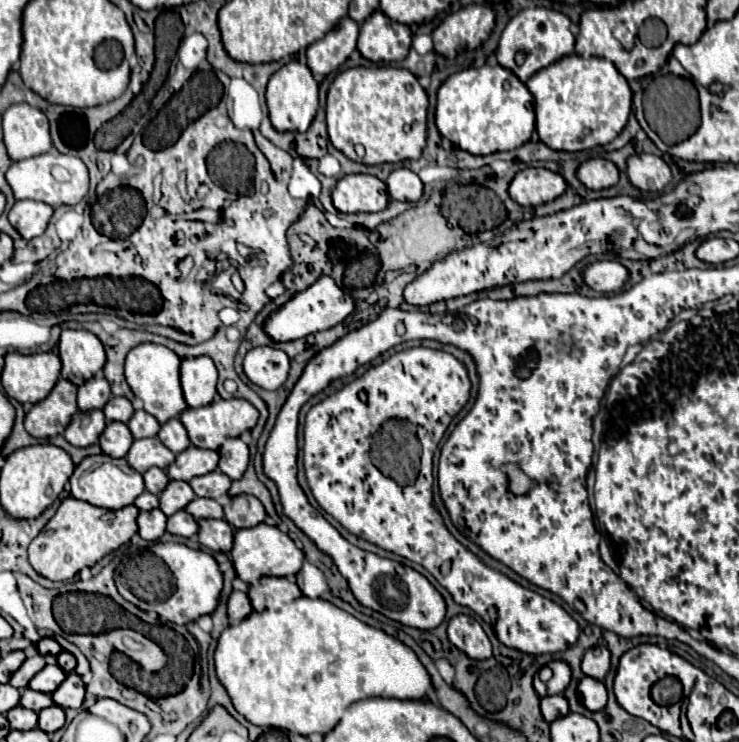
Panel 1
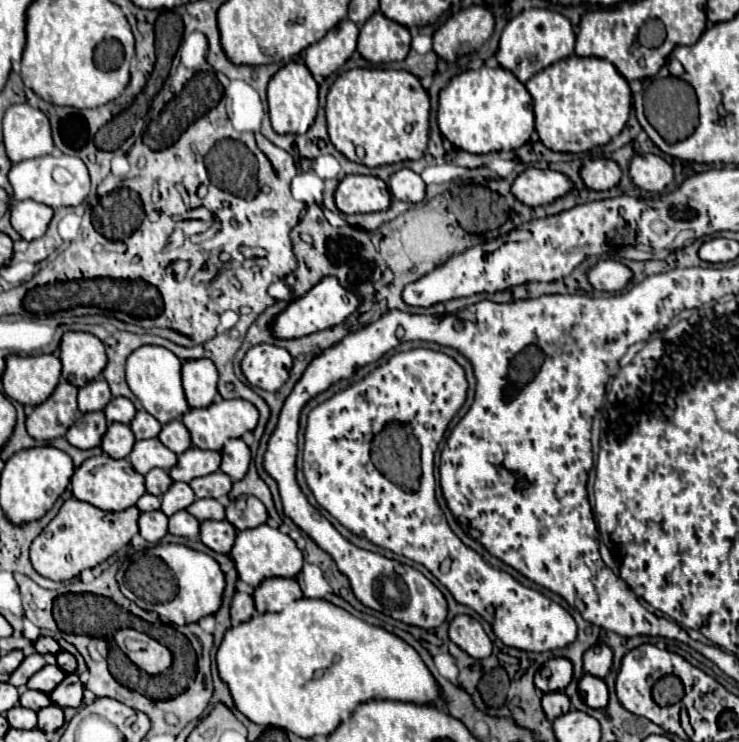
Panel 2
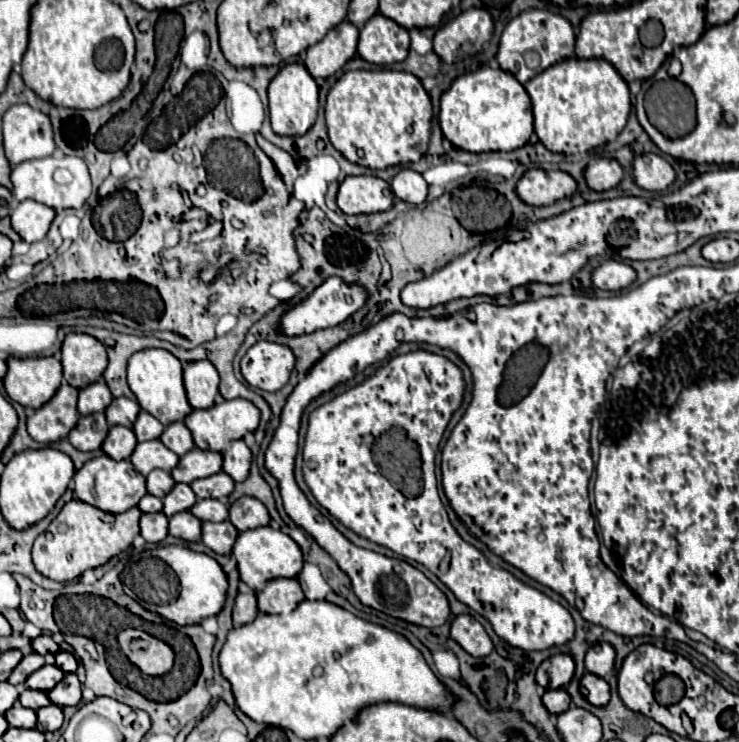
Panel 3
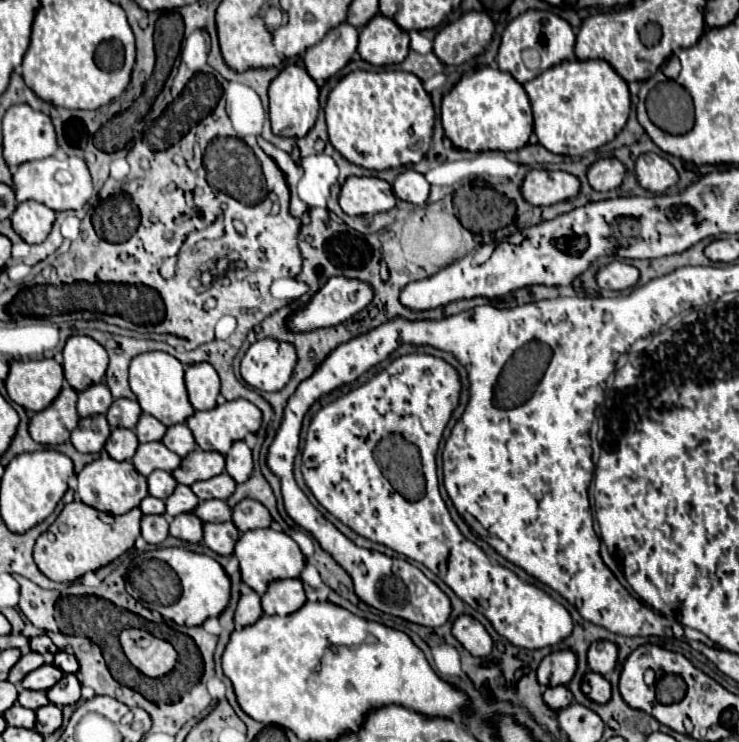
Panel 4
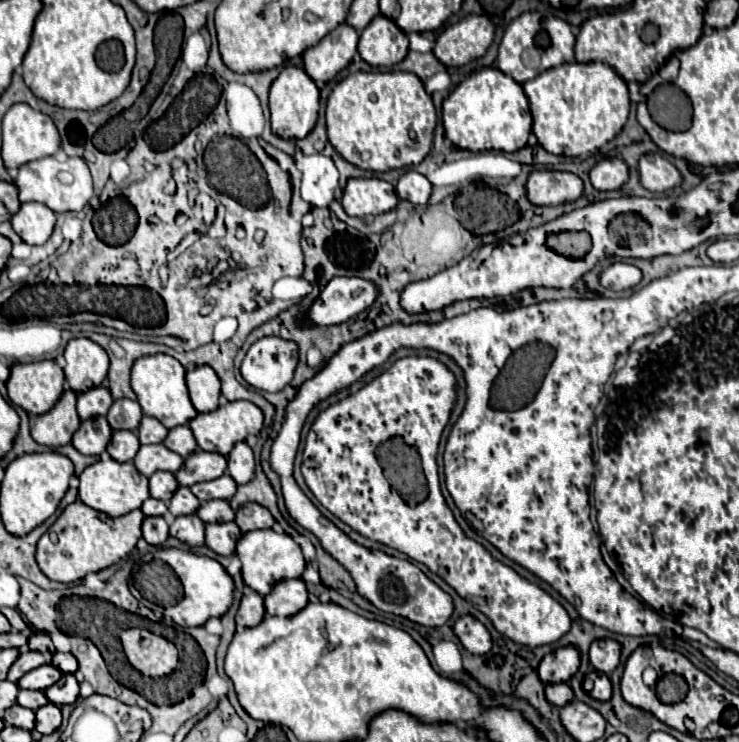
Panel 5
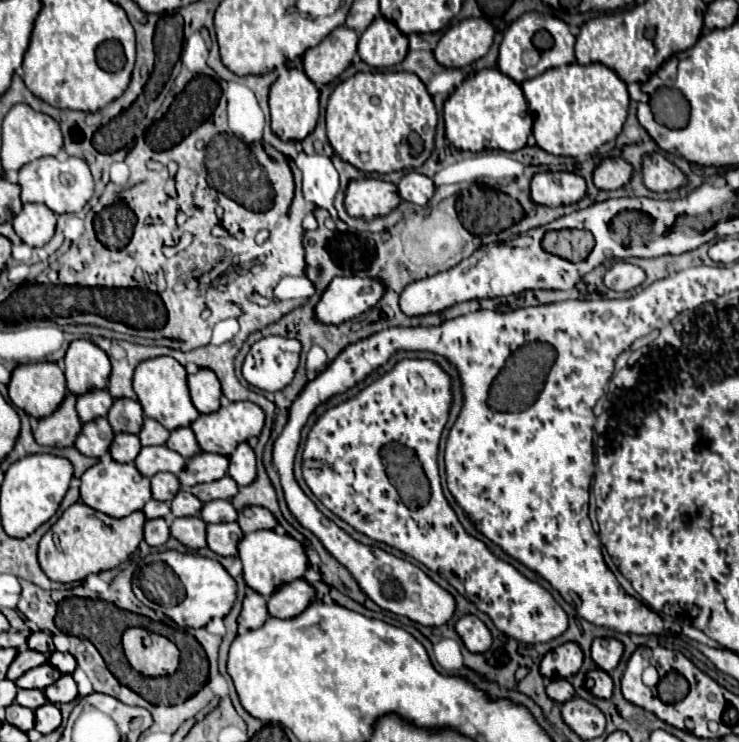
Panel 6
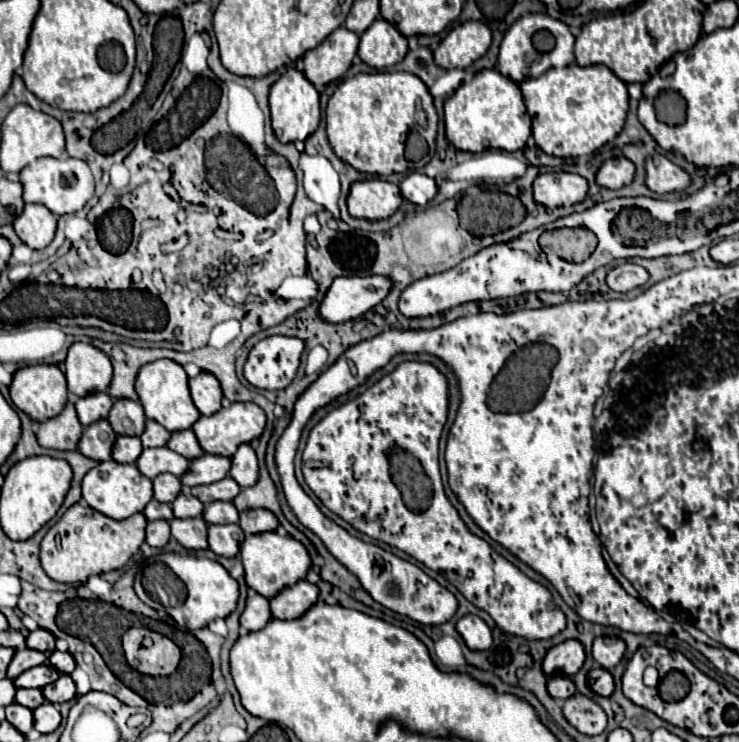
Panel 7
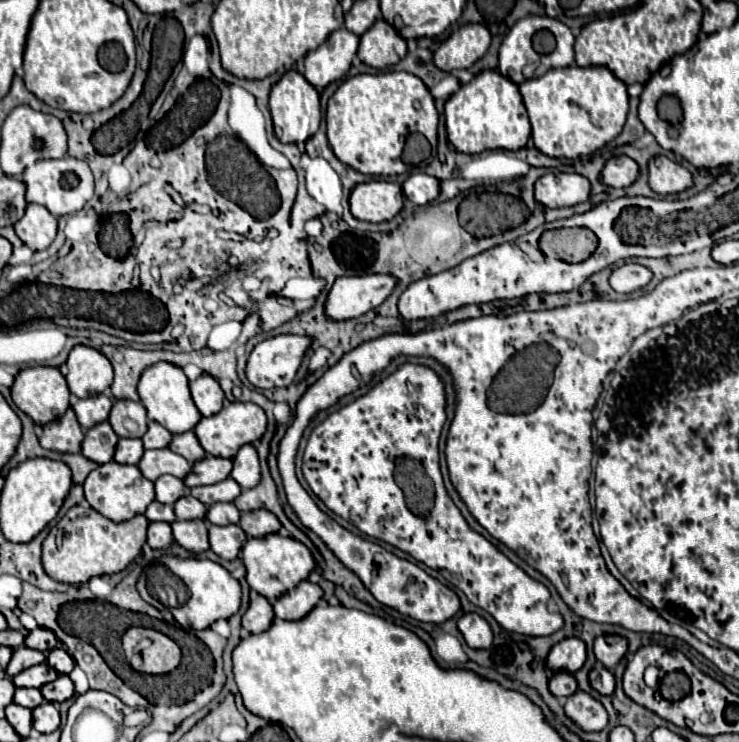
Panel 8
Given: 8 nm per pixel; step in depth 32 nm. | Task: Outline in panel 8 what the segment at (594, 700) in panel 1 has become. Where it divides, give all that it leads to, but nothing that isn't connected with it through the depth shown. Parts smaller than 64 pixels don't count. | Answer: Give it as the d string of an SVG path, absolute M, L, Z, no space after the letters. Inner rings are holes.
M596 664L594 670L590 672L590 684L596 692L600 692L604 696L610 696L614 692L614 676L602 664Z

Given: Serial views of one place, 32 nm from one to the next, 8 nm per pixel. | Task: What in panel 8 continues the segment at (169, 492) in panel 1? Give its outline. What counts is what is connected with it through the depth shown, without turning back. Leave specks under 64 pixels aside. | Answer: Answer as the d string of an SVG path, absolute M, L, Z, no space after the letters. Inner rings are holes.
M186 494L174 502L174 512L178 520L194 520L194 518L204 518L206 506L194 496Z

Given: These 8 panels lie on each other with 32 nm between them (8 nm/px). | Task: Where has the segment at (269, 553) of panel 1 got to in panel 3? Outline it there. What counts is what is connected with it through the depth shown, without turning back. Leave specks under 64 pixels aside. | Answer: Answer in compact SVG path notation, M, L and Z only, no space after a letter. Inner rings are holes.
M260 526L254 530L244 530L238 534L238 540L234 544L232 556L238 562L240 580L246 582L250 588L260 590L268 580L272 578L296 578L302 570L304 558L298 544L286 536L280 530L274 530L270 526Z

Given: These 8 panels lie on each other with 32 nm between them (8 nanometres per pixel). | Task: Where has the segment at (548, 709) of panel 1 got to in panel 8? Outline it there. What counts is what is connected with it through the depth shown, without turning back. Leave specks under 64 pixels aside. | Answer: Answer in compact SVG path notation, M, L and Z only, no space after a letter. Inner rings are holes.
M556 672L556 674L550 678L548 688L550 688L550 692L552 692L556 698L568 698L568 696L572 696L572 694L578 690L574 676L568 674L568 672Z

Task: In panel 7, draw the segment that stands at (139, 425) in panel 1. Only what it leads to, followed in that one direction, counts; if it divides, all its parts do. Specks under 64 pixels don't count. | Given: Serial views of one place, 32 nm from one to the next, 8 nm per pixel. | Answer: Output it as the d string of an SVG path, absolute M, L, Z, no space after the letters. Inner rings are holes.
M146 420L146 428L140 440L144 448L156 448L156 446L164 446L168 442L168 436L170 432L164 426L160 426L156 420Z

